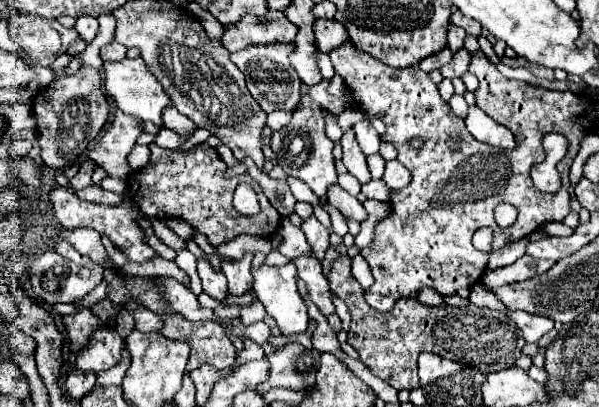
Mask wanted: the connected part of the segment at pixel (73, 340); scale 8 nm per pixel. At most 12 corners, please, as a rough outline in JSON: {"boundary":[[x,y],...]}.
{"boundary":[[90,310],[64,316],[72,352],[86,346],[98,318]]}

